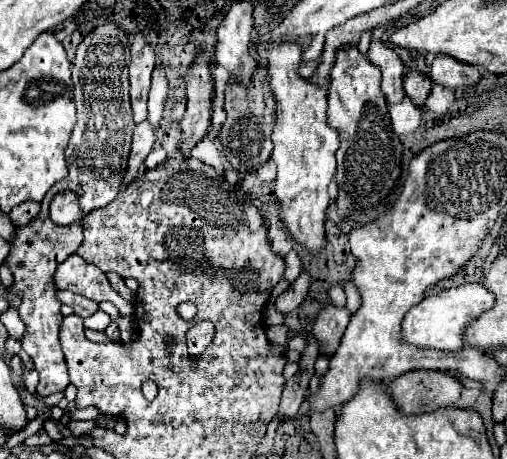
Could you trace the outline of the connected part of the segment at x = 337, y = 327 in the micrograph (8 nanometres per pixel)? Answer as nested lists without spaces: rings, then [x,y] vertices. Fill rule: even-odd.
[[[327,303],[327,307],[317,315],[317,319],[311,327],[311,335],[317,339],[319,353],[323,357],[331,357],[335,353],[335,349],[339,347],[339,341],[345,333],[349,317],[351,317],[351,313],[347,311],[347,307],[339,309],[331,303]]]

